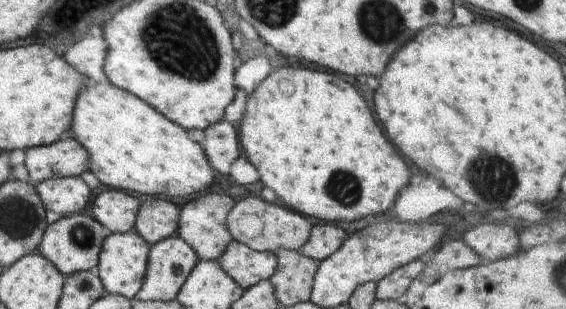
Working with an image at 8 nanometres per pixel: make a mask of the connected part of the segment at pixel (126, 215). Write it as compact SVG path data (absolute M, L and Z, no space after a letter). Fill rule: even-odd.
M108 188L94 199L92 213L94 219L112 233L128 233L135 231L140 206L138 199L126 191Z

